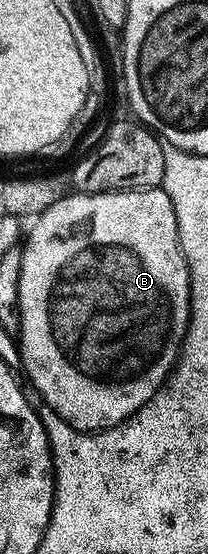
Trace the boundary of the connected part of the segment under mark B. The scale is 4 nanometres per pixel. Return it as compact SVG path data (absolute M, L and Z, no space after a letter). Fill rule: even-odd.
M159 187L146 191L106 191L96 195L82 193L64 194L55 204L49 205L32 222L31 232L26 232L22 244L21 285L19 286L19 316L21 329L17 336L19 352L23 358L22 370L31 378L30 386L39 392L42 402L52 407L67 424L78 431L107 431L124 423L141 405L145 405L167 381L180 351L183 338L191 324L191 271L179 244L177 217L169 197Z

